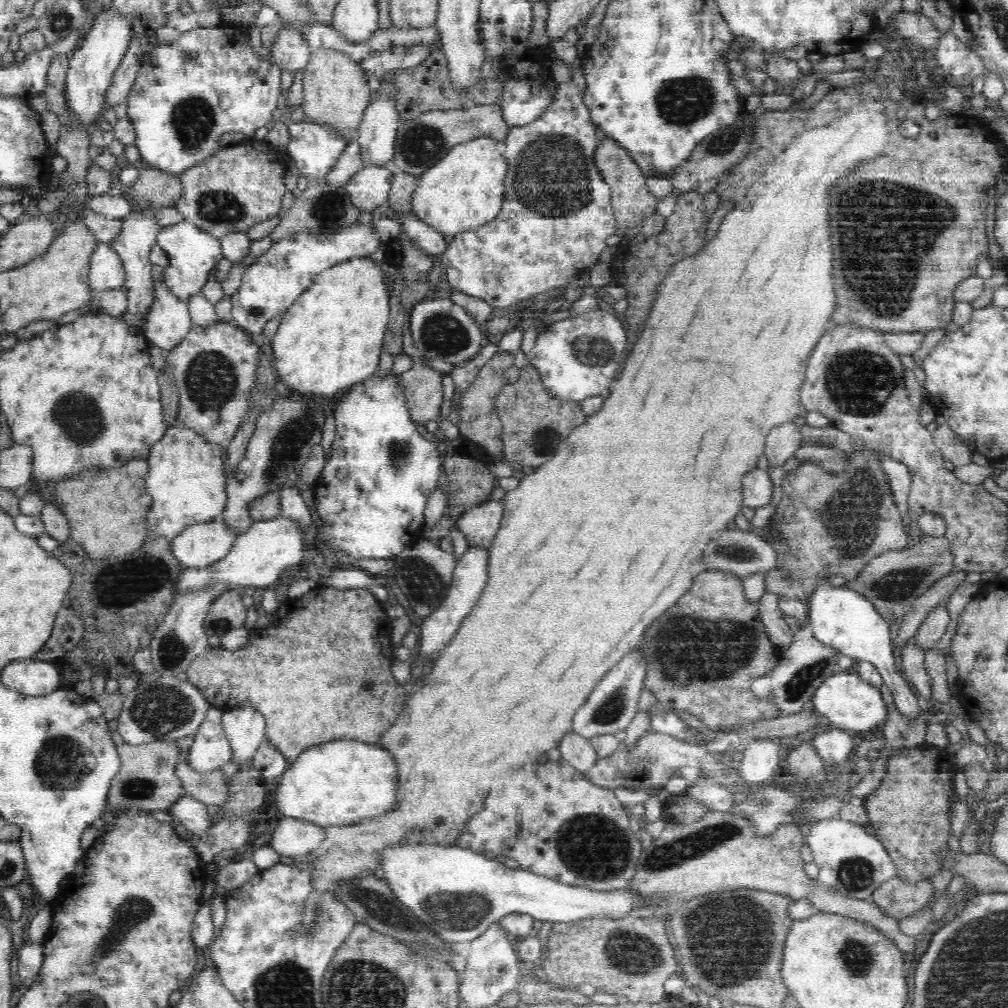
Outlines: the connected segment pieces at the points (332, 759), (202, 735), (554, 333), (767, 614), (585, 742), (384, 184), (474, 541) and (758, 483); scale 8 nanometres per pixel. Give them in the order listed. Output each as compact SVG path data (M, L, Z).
M352 739L310 746L289 764L278 780L276 801L279 811L286 817L302 819L321 827L352 824L352 820L364 820L364 816L376 816L376 812L384 812L384 808L396 800L396 764L392 764L392 755L388 756L388 752L384 752L380 746L380 743L367 744Z
M208 712L204 722L195 732L186 762L200 774L214 772L234 756L232 746L225 735L220 712Z
M602 305L545 327L527 357L550 394L560 400L580 402L612 384L626 348L626 334L626 327L612 315L612 310Z
M765 591L760 598L760 613L769 639L779 648L788 648L796 640L796 627L778 607L779 596Z
M572 732L562 736L562 740L563 742L557 748L561 758L576 770L585 773L596 764L599 756L592 749L589 739Z
M365 165L344 186L356 210L373 211L388 201L392 171L386 165Z
M488 500L481 506L471 508L454 521L464 534L468 547L477 546L489 550L502 520L504 500Z
M752 470L744 476L744 494L743 504L753 510L766 506L772 502L772 494L774 494L774 486L771 482L770 475L767 470Z

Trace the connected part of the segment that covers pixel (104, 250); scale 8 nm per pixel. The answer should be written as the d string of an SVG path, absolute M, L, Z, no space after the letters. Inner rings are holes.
M97 242L90 256L89 270L86 274L88 286L92 291L120 289L126 282L126 271L120 255L108 244Z

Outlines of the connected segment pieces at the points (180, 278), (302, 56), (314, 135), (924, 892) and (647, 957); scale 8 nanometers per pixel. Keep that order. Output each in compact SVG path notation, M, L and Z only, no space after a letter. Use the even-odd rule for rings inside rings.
M184 220L162 227L158 232L157 244L168 254L172 264L166 270L166 284L170 286L168 292L180 299L180 302L187 302L190 294L200 294L200 286L206 282L208 272L222 260L222 245L219 238Z
M295 28L281 29L270 51L275 65L293 74L305 68L313 54L304 35Z
M306 119L298 124L291 123L288 133L288 156L311 183L322 181L324 174L334 168L338 156L344 152L347 145L344 139L330 129L318 127Z
M896 876L880 884L870 901L880 907L884 914L902 921L926 907L935 897L934 891L928 881L905 883Z
M626 914L620 918L586 918L574 923L553 923L553 926L549 953L541 967L545 980L557 988L588 984L600 992L620 994L632 1003L658 1003L666 996L666 980L680 974L660 917L640 918Z

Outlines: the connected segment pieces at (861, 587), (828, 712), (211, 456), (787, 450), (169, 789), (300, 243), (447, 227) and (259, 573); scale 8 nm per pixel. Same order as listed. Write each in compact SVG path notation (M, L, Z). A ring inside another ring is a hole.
M945 537L923 538L924 540L916 546L900 551L886 551L874 557L863 568L862 574L846 581L845 587L863 594L872 605L876 606L882 617L890 621L904 617L910 606L925 594L926 590L940 578L948 576L955 568L951 551L952 542Z
M837 670L830 677L821 681L812 696L815 710L828 719L833 728L851 732L854 736L870 736L873 731L883 726L888 716L888 708L882 699L880 689L861 679L858 672Z
M187 425L168 426L164 436L152 445L146 488L154 500L152 526L148 532L156 538L174 541L186 528L217 519L227 506L226 443L210 443Z
M790 421L770 431L764 451L770 468L780 467L786 460L794 457L794 452L806 441L800 429L801 427Z
M152 741L144 745L124 743L117 747L117 751L121 760L120 770L112 779L103 817L110 814L112 808L143 807L168 812L185 795L186 789L182 780L176 775L176 768L180 762L178 746L164 744L164 741Z
M358 222L330 235L300 232L273 242L254 264L243 268L240 286L231 295L232 322L250 334L262 333L272 318L284 316L320 272L348 260L370 257L384 242L372 225Z
M485 137L452 147L421 173L410 197L411 213L443 235L455 235L494 220L505 198L503 147L504 142Z
M282 516L255 522L248 531L236 538L234 546L222 560L199 570L182 567L184 574L180 576L176 593L184 594L198 587L201 589L216 581L227 581L227 584L234 584L237 588L239 586L274 587L274 582L278 580L280 573L289 566L300 563L302 554L305 553L304 540L298 532L298 526L300 526L299 522Z

